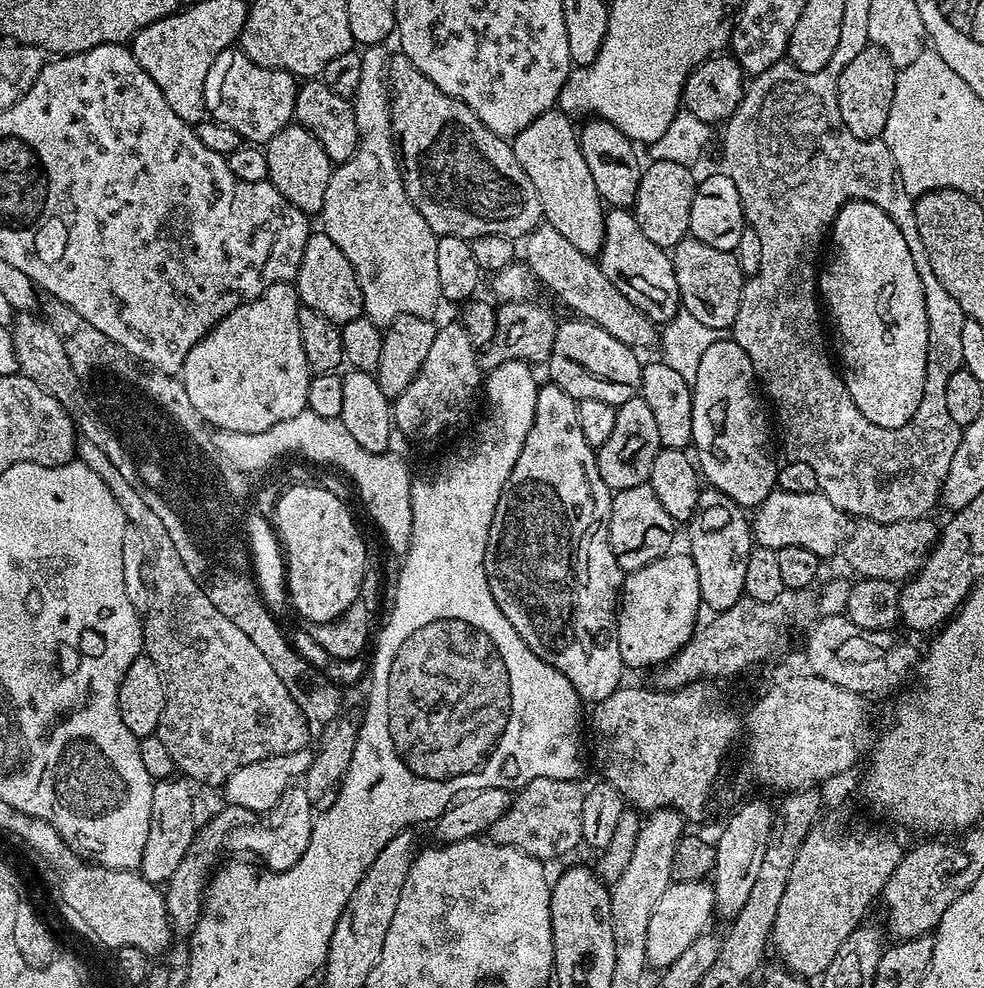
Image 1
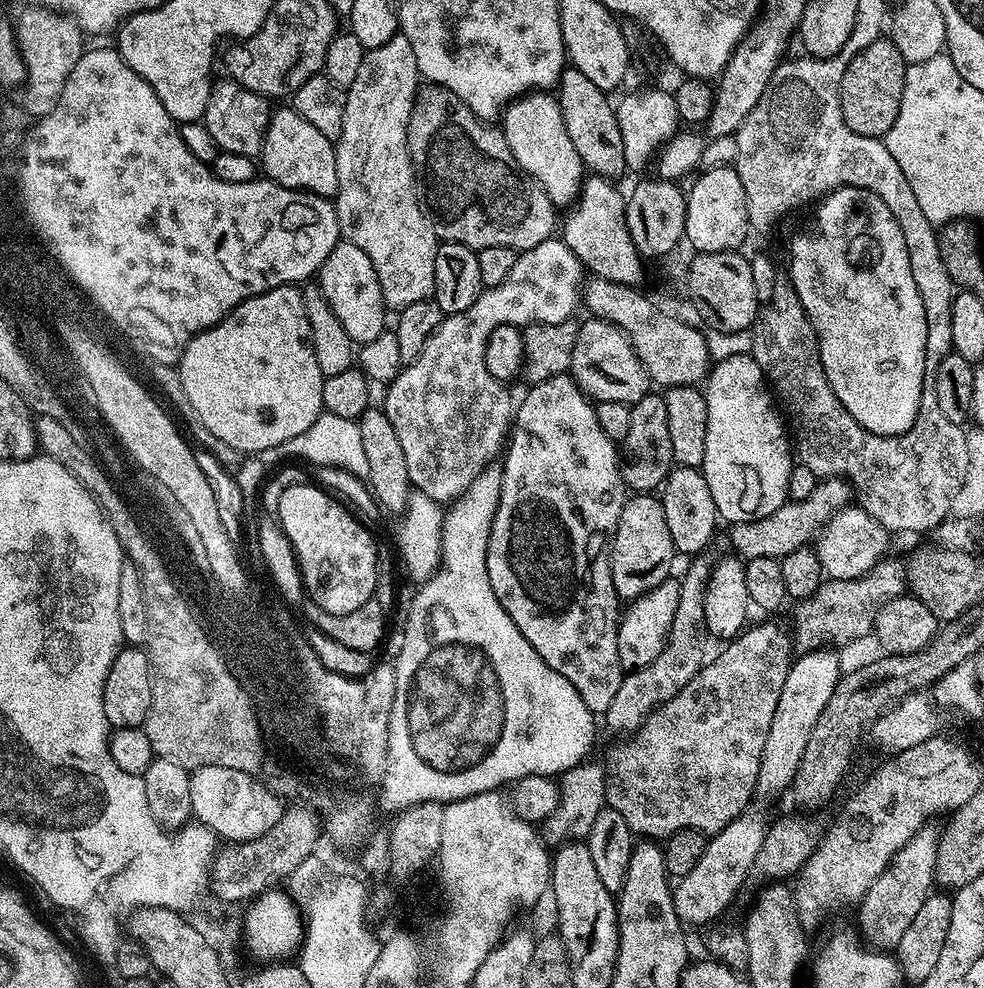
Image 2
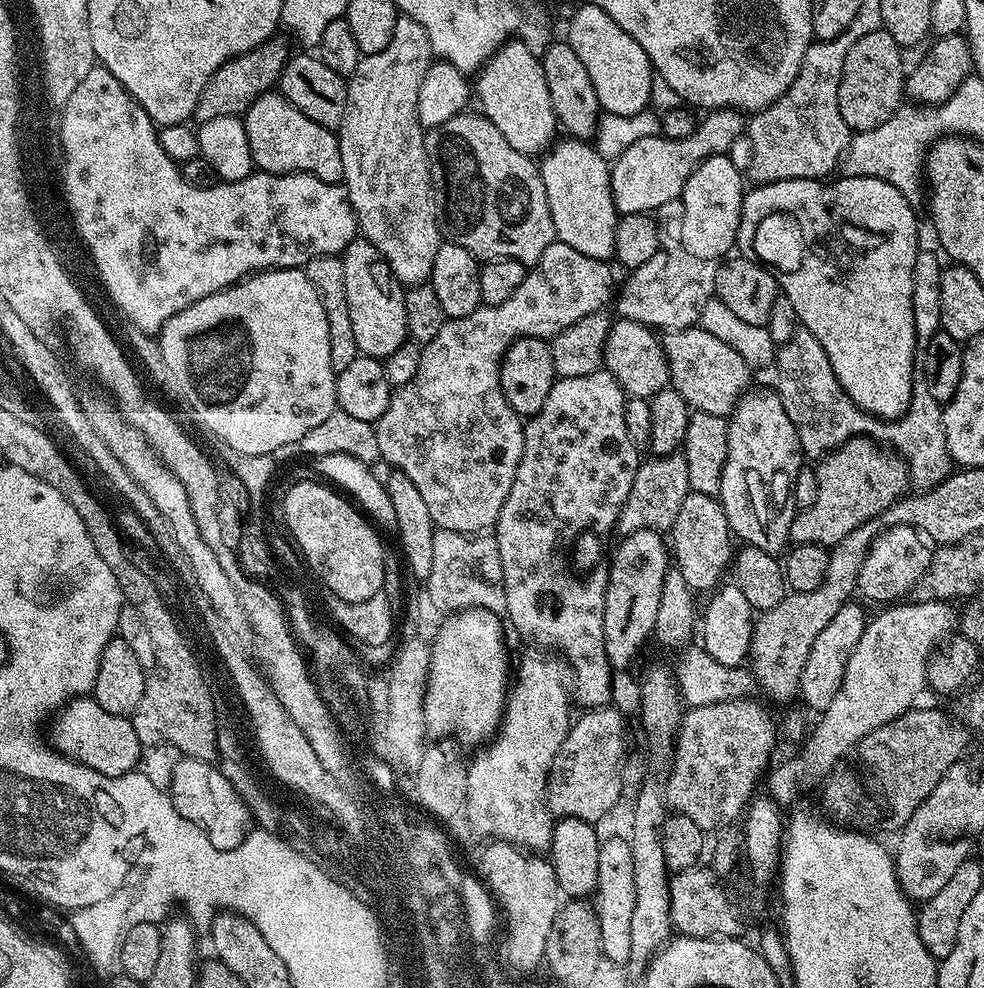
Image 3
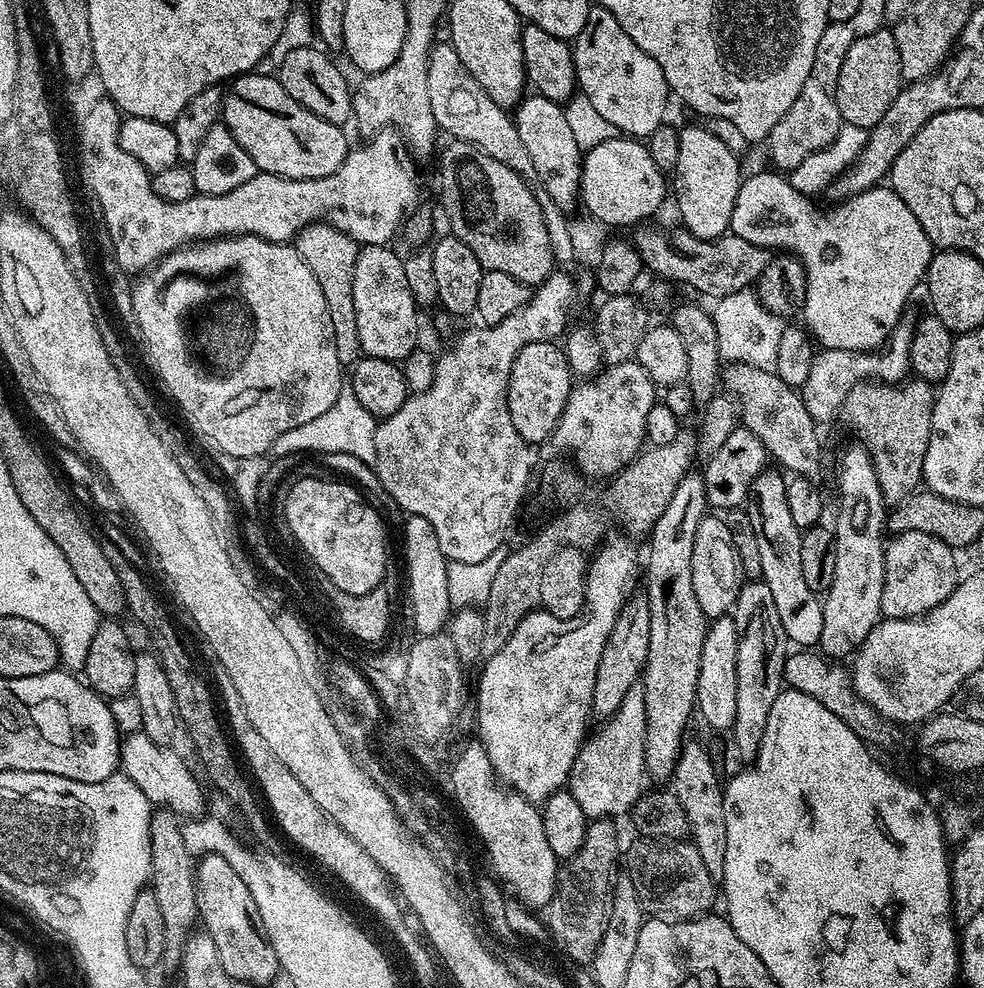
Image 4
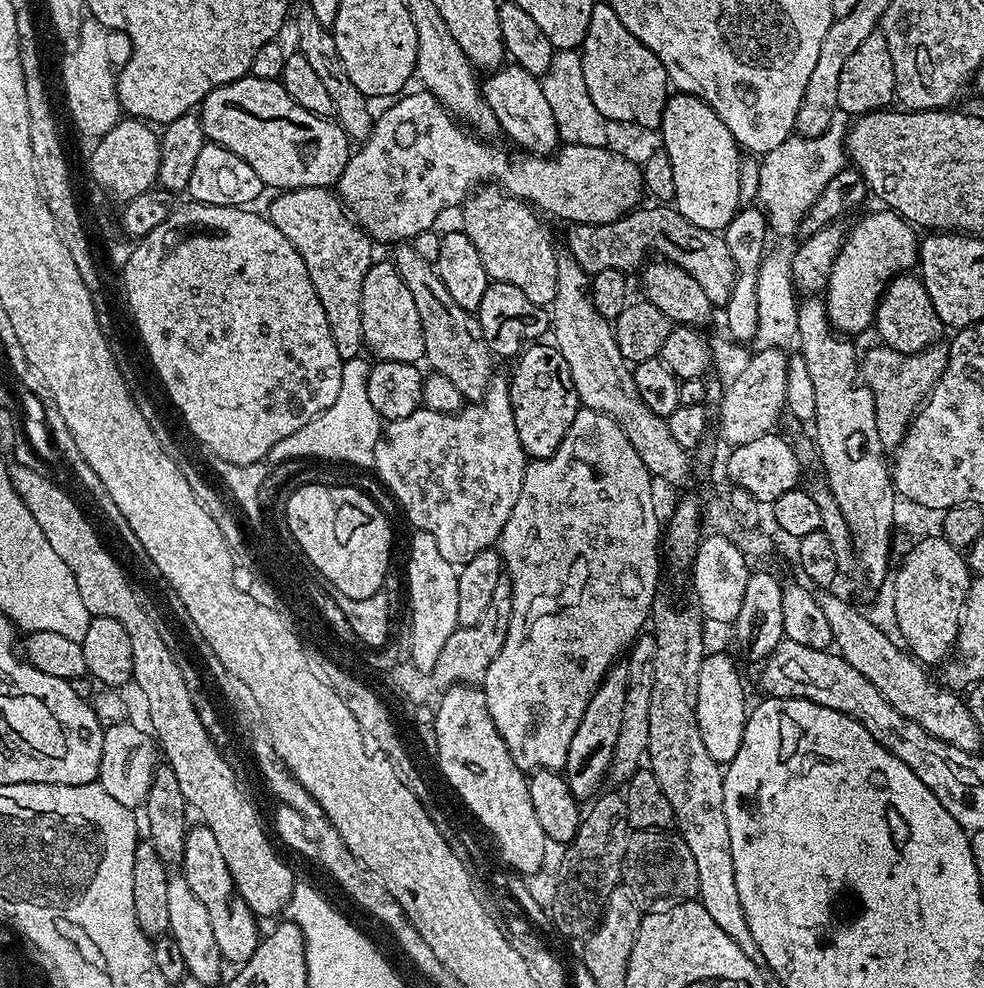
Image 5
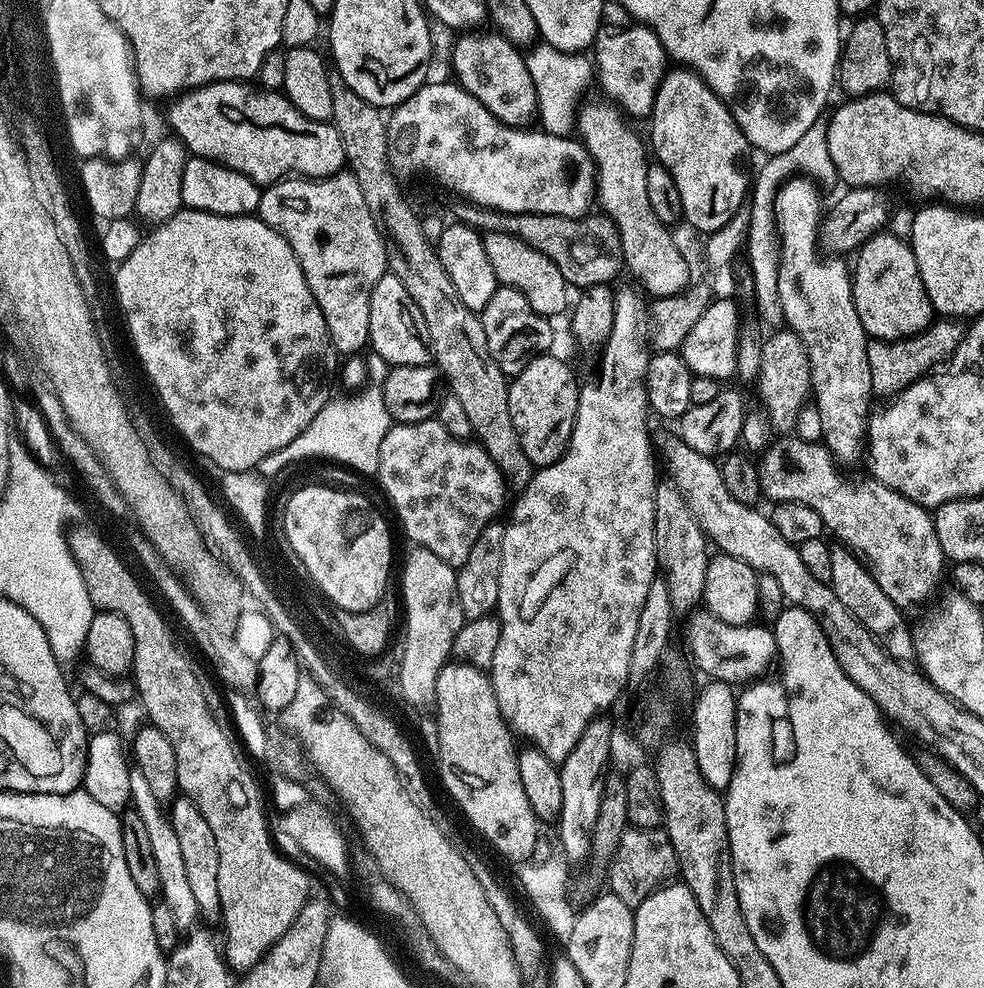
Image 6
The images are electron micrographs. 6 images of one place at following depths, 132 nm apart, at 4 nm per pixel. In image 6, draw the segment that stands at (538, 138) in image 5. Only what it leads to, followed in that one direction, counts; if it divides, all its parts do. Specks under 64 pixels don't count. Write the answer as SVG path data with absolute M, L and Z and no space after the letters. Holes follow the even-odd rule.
M468 30L456 40L452 48L452 72L455 83L459 84L494 118L498 118L503 124L512 128L524 128L533 123L537 115L536 91L534 82L530 78L530 70L524 61L525 53L515 44L511 44L504 36L495 30L488 32L476 32L480 30Z

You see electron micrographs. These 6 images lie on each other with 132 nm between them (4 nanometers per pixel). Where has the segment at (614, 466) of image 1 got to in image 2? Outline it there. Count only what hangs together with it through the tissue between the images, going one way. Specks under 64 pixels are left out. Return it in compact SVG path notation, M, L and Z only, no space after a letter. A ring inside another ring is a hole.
M650 390L637 404L630 407L630 427L626 438L619 441L620 473L625 489L636 494L652 494L663 485L674 465L674 449L670 442L666 402L659 391ZM657 392L657 393L656 393ZM633 488L633 489L632 489Z

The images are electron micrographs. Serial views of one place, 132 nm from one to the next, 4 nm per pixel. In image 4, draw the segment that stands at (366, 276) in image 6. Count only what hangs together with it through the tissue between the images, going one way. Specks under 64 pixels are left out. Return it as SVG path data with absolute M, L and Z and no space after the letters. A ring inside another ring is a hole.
M308 224L296 235L294 247L310 266L318 286L322 286L322 295L326 297L326 310L330 310L330 322L334 326L334 350L338 350L338 362L341 366L351 366L361 359L358 342L358 318L354 314L354 262L358 245L342 230L334 230L329 224Z

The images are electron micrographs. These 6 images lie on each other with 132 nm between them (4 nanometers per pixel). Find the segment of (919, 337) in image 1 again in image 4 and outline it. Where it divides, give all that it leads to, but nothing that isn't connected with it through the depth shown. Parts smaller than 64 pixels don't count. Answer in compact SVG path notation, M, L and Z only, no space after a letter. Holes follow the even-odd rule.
M771 171L756 172L753 176L745 175L741 179L738 198L734 202L734 214L732 215L730 232L738 238L744 238L747 242L752 242L754 246L779 250L784 254L791 254L804 265L806 294L804 295L804 303L802 305L802 313L804 312L805 320L803 320L803 323L806 325L807 331L814 337L817 345L825 348L841 348L842 350L850 350L851 352L870 352L881 347L884 341L891 336L894 326L900 320L900 316L909 307L908 299L911 298L912 291L919 284L921 287L922 281L925 279L928 263L931 262L934 255L934 246L928 240L926 230L922 230L922 226L918 226L918 218L914 218L914 214L910 214L910 206L906 206L906 202L902 202L902 198L898 198L898 194L892 191L891 187L877 186L871 188L862 194L852 196L849 200L839 201L835 206L832 206L832 209L828 213L824 213L822 209L816 208L815 202L812 201L815 199L811 195L797 190L789 179L784 177L783 180L780 177L783 175L779 171Z

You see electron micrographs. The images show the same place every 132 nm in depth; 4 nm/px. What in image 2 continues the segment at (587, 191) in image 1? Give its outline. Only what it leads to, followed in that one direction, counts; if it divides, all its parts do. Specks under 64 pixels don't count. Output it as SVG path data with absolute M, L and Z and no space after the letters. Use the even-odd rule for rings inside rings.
M537 90L513 100L502 113L502 131L518 166L546 190L553 206L564 210L575 204L580 185L586 179L586 169L582 158L578 158L578 150L574 150L574 142L570 142L570 134L566 134L559 99L547 91Z

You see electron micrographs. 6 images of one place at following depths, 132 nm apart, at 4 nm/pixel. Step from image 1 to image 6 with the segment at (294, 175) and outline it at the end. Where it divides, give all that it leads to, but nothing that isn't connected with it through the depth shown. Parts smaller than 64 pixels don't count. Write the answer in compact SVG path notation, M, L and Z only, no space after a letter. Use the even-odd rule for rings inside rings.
M221 82L185 90L173 100L168 108L171 135L191 155L225 164L255 184L275 184L293 174L300 178L332 176L345 167L342 138L335 126L306 118L279 91L266 92L248 82Z

